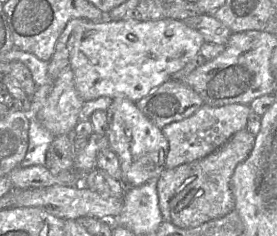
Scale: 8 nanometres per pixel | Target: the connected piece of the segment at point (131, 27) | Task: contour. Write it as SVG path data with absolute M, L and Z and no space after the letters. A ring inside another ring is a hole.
M104 18L98 22L82 22L73 32L73 44L69 54L75 89L84 102L103 96L111 99L123 97L136 102L171 79L175 72L199 53L204 43L198 31L188 27L183 21L171 18L154 21Z

